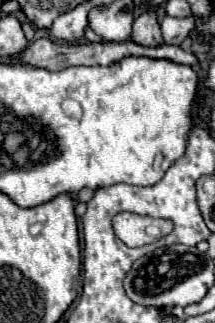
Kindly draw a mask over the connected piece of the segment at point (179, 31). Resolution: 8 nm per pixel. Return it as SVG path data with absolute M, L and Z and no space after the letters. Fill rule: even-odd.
M165 16L161 22L161 34L163 34L163 42L165 44L175 44L179 46L183 42L183 38L189 36L189 32L195 30L195 18L171 18Z

